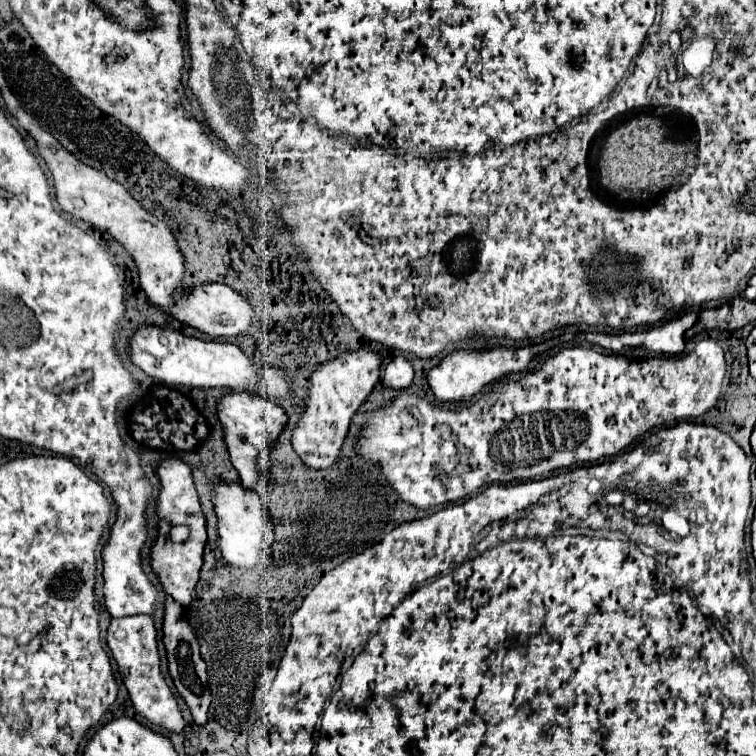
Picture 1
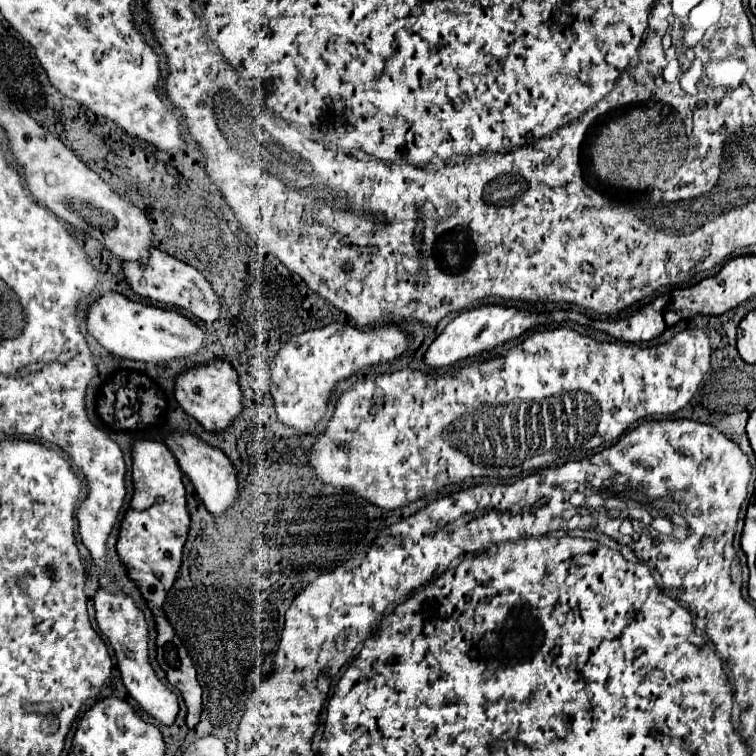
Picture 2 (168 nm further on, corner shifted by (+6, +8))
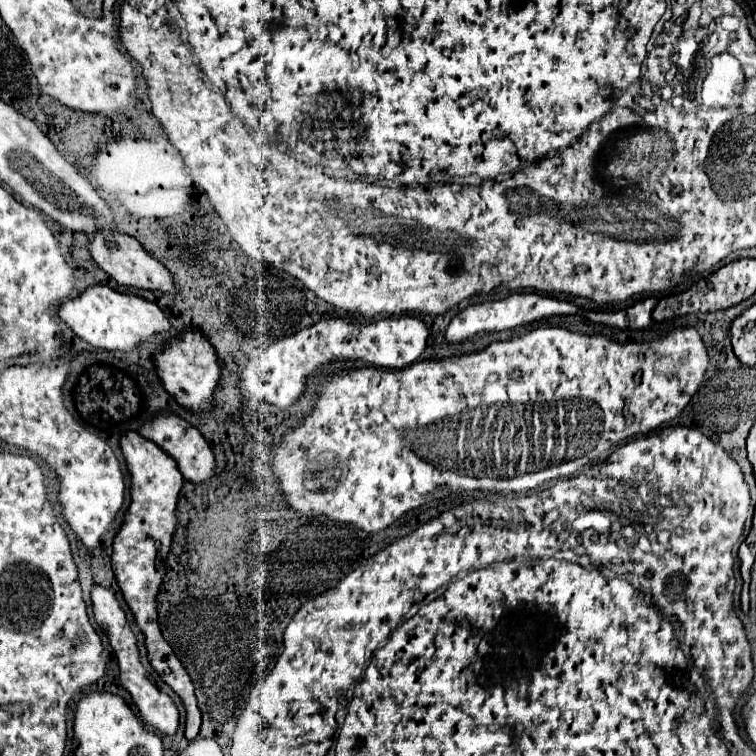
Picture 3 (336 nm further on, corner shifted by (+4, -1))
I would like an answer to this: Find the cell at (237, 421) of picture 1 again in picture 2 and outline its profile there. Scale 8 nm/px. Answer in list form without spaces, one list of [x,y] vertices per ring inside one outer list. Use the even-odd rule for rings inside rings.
[[[214,360],[202,366],[186,368],[176,376],[174,398],[186,414],[196,418],[206,430],[218,432],[230,426],[230,422],[242,412],[242,392],[238,386],[238,374],[224,360]]]

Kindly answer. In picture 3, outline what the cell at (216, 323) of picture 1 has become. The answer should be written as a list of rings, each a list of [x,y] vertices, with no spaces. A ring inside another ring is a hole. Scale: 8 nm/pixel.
[[[98,233],[90,241],[90,255],[122,287],[136,287],[136,289],[154,291],[154,293],[160,293],[160,295],[166,295],[166,297],[178,297],[178,287],[176,287],[174,275],[156,257],[146,253],[146,249],[130,235],[124,235],[124,233]],[[104,239],[114,239],[118,243],[118,247],[108,249],[104,245]]]

